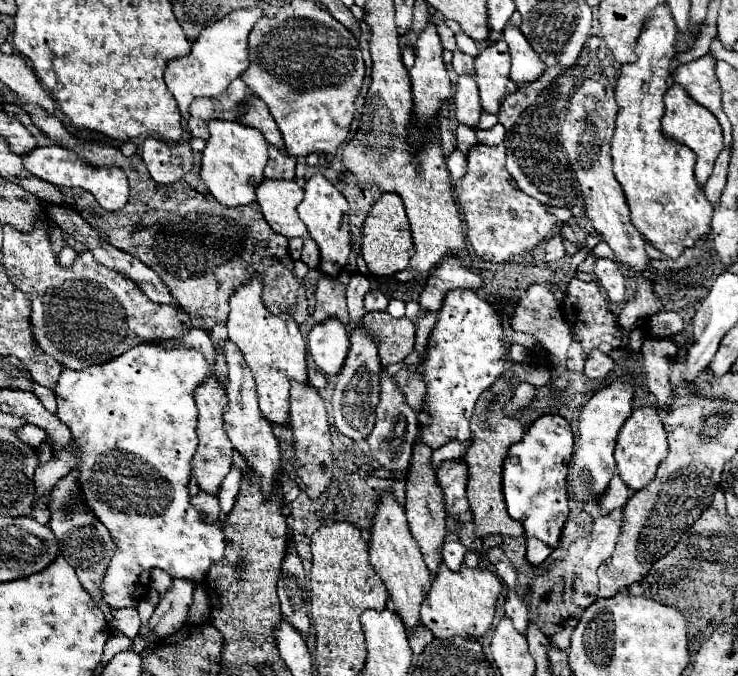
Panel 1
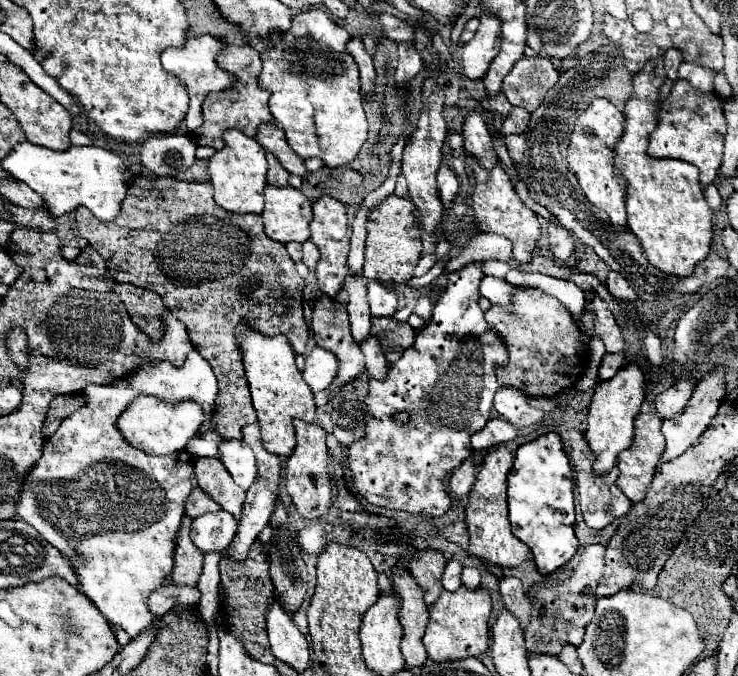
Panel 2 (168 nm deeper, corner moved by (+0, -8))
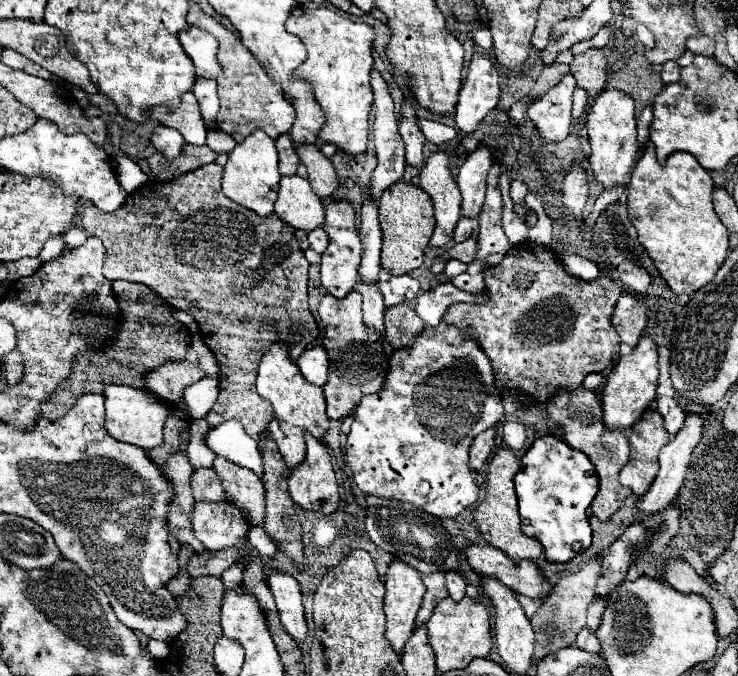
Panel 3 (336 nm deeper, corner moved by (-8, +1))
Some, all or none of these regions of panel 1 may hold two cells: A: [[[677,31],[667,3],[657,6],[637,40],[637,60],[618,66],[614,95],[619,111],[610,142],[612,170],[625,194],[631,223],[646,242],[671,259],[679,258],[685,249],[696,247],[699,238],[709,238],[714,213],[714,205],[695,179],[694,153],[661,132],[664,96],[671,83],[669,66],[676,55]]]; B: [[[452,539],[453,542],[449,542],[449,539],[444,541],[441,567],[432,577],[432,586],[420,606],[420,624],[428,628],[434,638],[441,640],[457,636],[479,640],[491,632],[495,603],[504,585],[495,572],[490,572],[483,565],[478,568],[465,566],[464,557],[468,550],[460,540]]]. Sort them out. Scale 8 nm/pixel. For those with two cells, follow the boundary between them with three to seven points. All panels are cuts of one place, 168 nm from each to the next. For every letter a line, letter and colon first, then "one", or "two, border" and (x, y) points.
A: one
B: two, border (441, 563), (451, 571), (456, 571), (463, 565)

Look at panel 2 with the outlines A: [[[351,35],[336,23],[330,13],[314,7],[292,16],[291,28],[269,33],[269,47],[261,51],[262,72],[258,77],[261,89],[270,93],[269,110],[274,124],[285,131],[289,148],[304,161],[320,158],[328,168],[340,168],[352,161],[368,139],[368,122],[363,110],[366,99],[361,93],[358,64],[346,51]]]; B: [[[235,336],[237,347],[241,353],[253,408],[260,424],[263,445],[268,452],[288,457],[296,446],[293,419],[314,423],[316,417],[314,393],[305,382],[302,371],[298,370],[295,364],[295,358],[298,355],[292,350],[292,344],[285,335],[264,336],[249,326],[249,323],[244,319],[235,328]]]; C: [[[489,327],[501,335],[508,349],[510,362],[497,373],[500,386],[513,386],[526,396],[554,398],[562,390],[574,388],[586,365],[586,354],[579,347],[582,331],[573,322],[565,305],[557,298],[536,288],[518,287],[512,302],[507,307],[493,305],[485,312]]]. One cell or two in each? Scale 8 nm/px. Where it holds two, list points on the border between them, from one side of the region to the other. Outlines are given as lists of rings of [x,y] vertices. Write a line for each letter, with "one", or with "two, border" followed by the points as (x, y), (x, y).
A: one
B: one
C: one

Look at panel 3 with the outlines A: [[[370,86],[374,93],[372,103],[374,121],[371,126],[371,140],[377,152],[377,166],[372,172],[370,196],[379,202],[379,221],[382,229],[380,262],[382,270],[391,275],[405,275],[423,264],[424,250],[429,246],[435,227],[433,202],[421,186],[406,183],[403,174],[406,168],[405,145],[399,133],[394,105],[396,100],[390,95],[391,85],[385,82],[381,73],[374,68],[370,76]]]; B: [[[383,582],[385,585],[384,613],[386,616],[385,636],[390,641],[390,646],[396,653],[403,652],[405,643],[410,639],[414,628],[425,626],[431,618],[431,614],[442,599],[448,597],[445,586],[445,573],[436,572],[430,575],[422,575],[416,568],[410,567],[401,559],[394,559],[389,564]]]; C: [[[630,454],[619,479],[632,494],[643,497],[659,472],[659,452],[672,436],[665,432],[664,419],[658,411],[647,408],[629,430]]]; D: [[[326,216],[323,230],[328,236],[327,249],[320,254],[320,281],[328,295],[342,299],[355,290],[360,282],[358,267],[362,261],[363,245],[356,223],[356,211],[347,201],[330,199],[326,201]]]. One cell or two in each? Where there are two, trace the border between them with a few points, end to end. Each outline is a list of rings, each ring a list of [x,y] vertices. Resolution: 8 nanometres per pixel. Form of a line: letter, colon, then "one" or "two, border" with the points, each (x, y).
A: two, border (401, 180), (397, 180), (390, 185), (380, 195), (378, 200)
B: two, border (422, 575), (421, 580), (425, 587), (425, 592), (415, 615), (414, 627)
C: one
D: one

